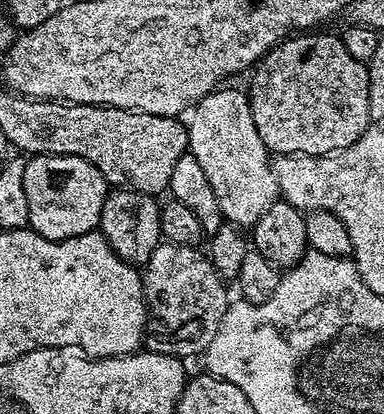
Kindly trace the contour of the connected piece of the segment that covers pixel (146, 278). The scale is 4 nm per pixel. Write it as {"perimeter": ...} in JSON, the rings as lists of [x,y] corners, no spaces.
{"perimeter":[[[161,243],[149,255],[141,276],[143,304],[147,306],[146,352],[188,359],[194,353],[207,350],[229,304],[228,286],[219,277],[208,254],[193,247]]]}

